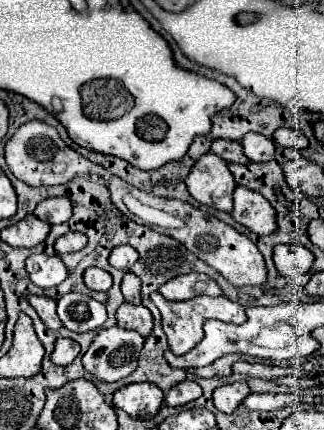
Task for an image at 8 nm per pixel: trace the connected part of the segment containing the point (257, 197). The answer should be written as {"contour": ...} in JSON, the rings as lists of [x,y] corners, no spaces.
{"contour":[[[236,186],[234,190],[232,218],[260,236],[272,234],[274,228],[278,228],[276,210],[272,208],[272,204],[260,192],[254,192],[244,186]]]}

